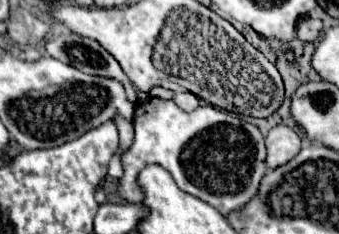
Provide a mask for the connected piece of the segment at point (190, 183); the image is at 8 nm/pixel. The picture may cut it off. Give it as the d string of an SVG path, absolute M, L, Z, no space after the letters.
M151 98L149 102L137 104L133 126L135 126L135 140L133 140L133 146L123 154L123 176L119 182L119 194L127 202L143 200L143 192L135 190L135 174L147 164L161 164L165 170L171 172L173 180L183 192L211 204L223 216L229 216L231 212L239 212L249 200L253 200L253 196L257 196L261 178L265 176L265 170L267 170L265 168L267 148L259 128L249 122L243 122L239 114L219 110L209 104L199 106L193 112L183 112L173 100Z

